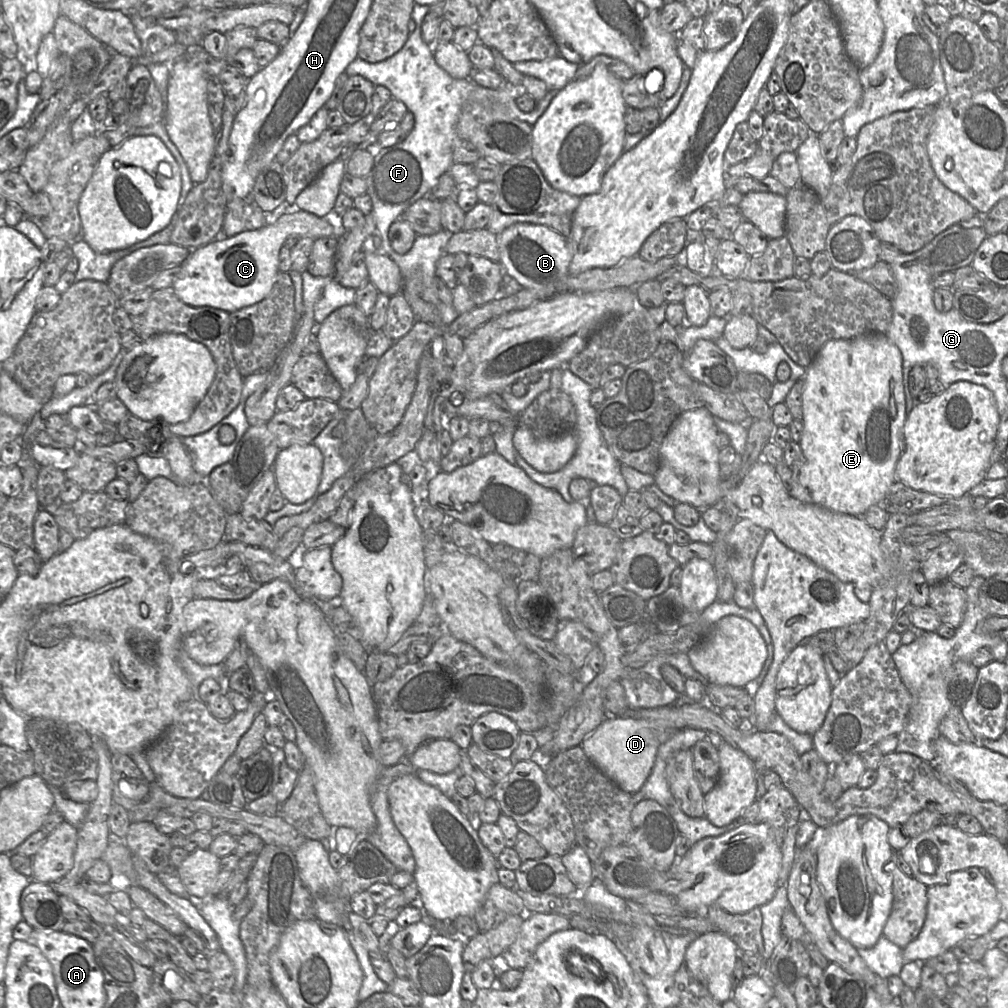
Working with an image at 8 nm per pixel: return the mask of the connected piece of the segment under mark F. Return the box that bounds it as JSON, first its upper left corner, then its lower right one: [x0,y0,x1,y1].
[345,3,541,325]

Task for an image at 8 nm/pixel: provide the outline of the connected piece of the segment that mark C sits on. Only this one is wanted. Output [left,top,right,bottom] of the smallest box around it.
[173,210,346,313]

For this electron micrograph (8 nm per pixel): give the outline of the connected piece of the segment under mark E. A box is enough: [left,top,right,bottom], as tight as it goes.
[789,333,907,516]

